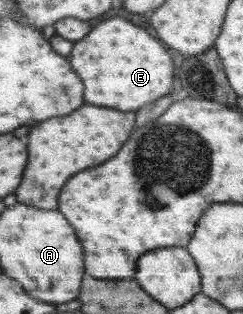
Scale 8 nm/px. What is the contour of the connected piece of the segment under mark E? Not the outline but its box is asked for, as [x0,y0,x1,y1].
[73,17,173,111]

